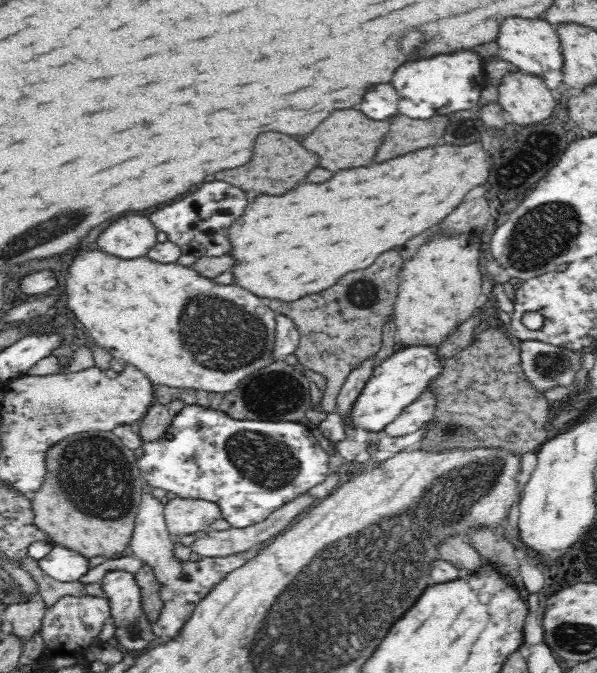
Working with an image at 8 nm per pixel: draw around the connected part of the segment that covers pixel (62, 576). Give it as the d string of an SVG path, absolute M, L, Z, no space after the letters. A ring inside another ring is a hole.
M54 545L37 563L44 574L60 582L76 582L90 569L87 558L59 545Z

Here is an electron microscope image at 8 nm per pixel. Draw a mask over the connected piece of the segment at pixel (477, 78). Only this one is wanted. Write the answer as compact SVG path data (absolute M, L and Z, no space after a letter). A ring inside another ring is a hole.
M462 52L400 66L392 78L392 86L400 96L398 112L408 118L428 120L436 115L468 110L479 104L482 90L486 86L483 63L476 52Z

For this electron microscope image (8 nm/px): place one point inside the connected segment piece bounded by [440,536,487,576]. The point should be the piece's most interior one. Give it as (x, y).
(460, 554)

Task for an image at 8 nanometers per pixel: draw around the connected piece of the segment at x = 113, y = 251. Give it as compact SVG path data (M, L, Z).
M126 216L96 238L96 248L114 258L140 258L158 242L156 234L149 217Z

